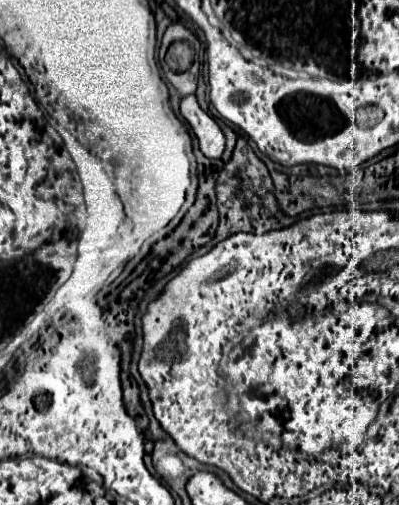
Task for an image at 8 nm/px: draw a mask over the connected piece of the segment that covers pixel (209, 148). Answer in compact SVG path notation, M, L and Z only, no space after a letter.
M187 95L181 101L181 115L187 119L199 139L201 153L209 159L219 159L225 151L225 135L219 125L199 107L195 95Z

